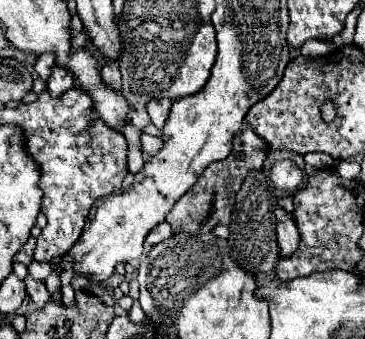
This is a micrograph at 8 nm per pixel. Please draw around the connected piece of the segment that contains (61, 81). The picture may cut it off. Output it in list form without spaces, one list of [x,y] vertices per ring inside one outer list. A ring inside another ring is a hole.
[[[52,66],[52,76],[46,84],[48,92],[52,92],[52,96],[62,96],[64,92],[68,92],[72,88],[72,84],[74,84],[74,78],[66,68]]]

